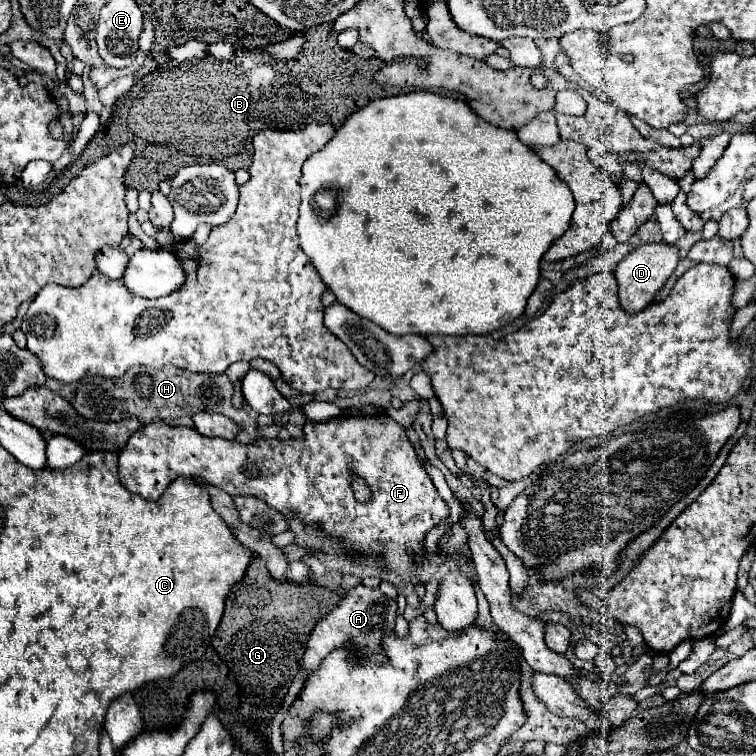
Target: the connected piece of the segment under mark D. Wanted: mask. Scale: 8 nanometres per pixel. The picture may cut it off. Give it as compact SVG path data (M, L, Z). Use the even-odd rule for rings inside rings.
M644 244L640 248L636 248L634 252L630 252L616 266L616 272L614 272L616 274L616 280L618 280L620 306L628 314L636 314L636 312L644 310L648 304L652 304L654 302L654 296L662 290L662 286L666 284L666 280L674 272L678 260L680 260L678 248L674 248L670 244Z

